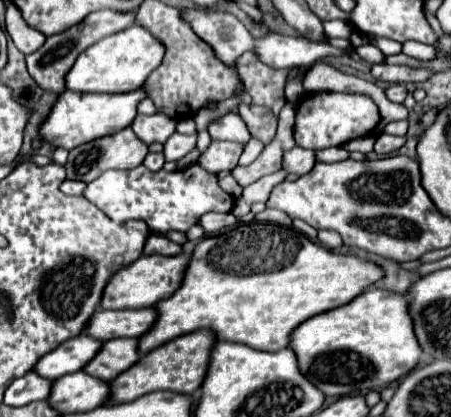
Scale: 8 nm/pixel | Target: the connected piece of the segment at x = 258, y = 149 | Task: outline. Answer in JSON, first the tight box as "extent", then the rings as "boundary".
{"extent":[240,137,264,165],"boundary":[[[254,137],[250,139],[250,143],[244,147],[244,153],[240,155],[240,165],[250,165],[260,153],[262,153],[264,145],[260,141],[254,141]]]}

